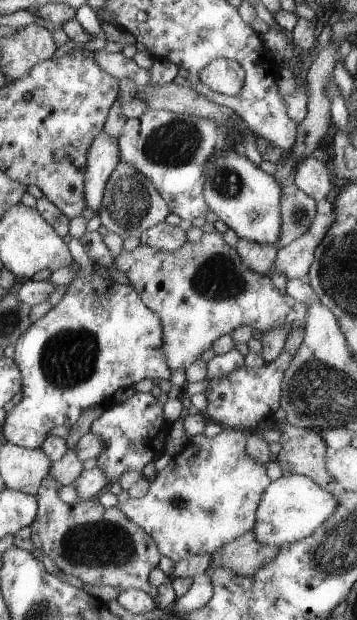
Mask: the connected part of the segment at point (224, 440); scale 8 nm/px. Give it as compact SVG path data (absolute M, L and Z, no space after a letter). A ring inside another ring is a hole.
M224 429L214 438L203 434L189 438L186 448L151 482L145 496L126 498L117 508L156 542L161 556L175 563L195 555L207 553L211 556L218 548L254 529L259 503L272 482L266 474L266 465L257 464L246 455L248 434L237 429Z

